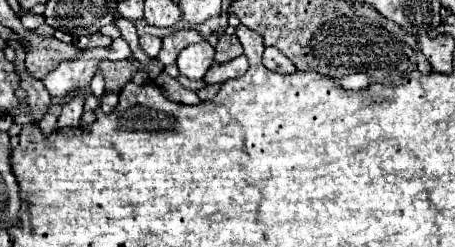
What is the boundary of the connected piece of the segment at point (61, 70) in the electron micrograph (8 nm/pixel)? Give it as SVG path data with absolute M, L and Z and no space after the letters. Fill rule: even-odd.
M116 38L108 48L82 50L74 60L64 60L56 70L44 78L44 86L54 98L64 98L66 94L86 88L96 74L102 60L126 60L130 58L130 48L124 38Z

